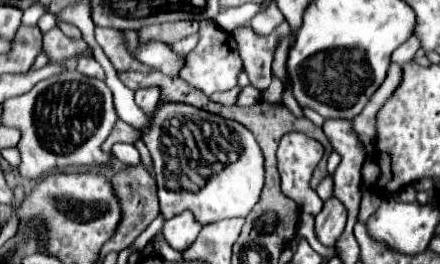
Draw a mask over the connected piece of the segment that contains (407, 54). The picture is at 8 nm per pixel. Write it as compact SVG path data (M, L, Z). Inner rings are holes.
M414 36L414 38L410 38L408 42L404 42L398 50L394 50L394 54L392 54L392 62L406 64L406 62L410 62L410 60L414 58L414 54L416 54L420 48L422 48L422 44L420 44L420 40Z

